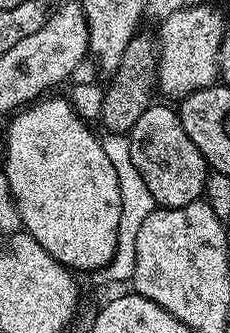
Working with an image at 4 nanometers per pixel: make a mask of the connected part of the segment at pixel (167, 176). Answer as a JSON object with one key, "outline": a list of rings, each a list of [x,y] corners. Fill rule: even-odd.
{"outline":[[[151,103],[131,127],[129,139],[133,166],[137,166],[141,178],[145,178],[145,186],[149,186],[149,194],[153,194],[158,207],[189,206],[203,196],[209,175],[207,159],[197,150],[193,138],[185,134],[185,126],[181,126],[178,111],[172,105],[170,108],[167,104]]]}

